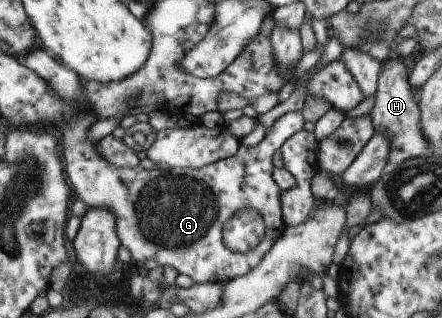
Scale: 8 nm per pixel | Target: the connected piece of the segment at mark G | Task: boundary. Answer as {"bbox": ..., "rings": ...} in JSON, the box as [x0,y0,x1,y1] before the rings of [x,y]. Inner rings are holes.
{"bbox":[24,43,306,283],"rings":[[[41,43],[24,56],[24,64],[44,78],[66,100],[76,106],[74,114],[65,125],[61,125],[64,139],[64,153],[69,180],[77,191],[78,197],[86,202],[88,207],[107,207],[116,215],[116,229],[122,246],[131,252],[132,259],[141,265],[147,260],[155,260],[159,266],[173,265],[179,274],[188,275],[194,283],[226,283],[240,276],[249,274],[259,266],[263,257],[271,250],[274,242],[280,239],[287,230],[282,210],[282,190],[274,177],[273,158],[281,146],[303,128],[306,118],[302,111],[290,111],[279,117],[271,126],[266,137],[255,147],[240,146],[239,152],[231,158],[204,166],[200,169],[193,167],[155,168],[147,170],[143,166],[119,169],[114,167],[103,155],[98,153],[96,142],[85,140],[87,130],[97,121],[92,113],[84,108],[82,100],[82,82],[79,74],[63,66],[58,56],[49,52]],[[247,208],[259,209],[266,220],[266,236],[262,243],[248,253],[232,251],[224,241],[224,226],[234,217],[235,213]]]}

